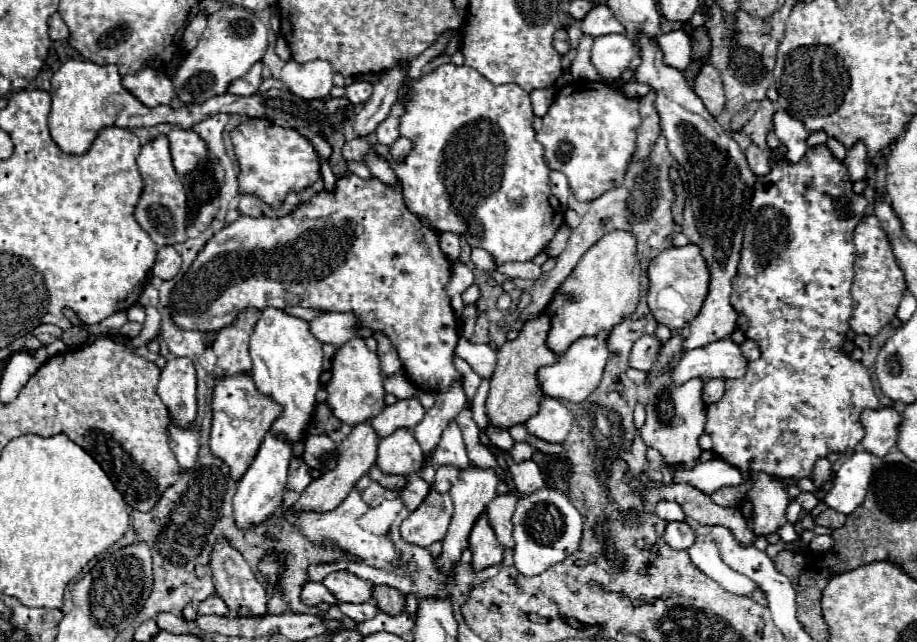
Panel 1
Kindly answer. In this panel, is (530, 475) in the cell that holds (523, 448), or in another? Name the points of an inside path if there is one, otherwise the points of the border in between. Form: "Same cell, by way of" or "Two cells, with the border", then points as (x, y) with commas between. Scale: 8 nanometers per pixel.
Two cells, with the border (509, 452), (509, 455), (516, 462), (532, 459)

